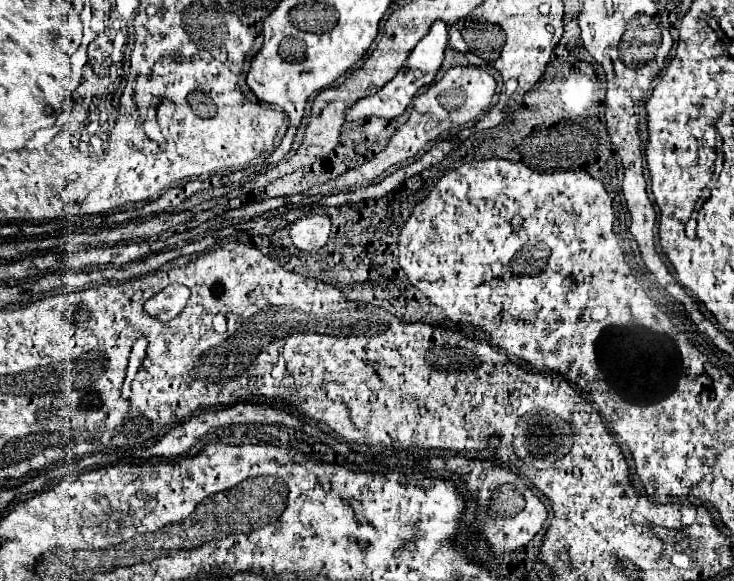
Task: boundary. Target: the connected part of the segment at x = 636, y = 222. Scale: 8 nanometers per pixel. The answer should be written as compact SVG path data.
M636 160L636 164L624 164L624 198L628 204L628 216L630 216L630 226L628 226L628 236L632 236L632 240L638 240L638 248L642 248L642 260L646 260L646 268L650 268L650 276L658 276L658 284L662 284L662 288L666 288L666 292L670 292L670 296L688 296L688 292L674 280L674 276L670 274L670 270L666 268L664 260L660 258L660 254L656 252L654 246L654 220L656 220L656 212L652 208L652 202L648 200L646 194L646 182L642 176L642 162Z

